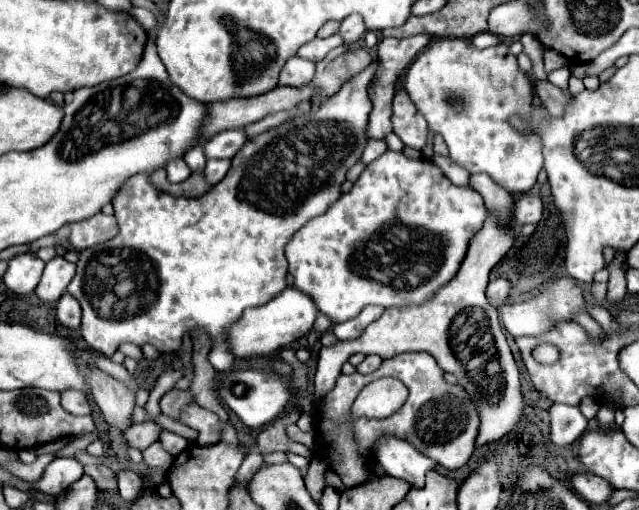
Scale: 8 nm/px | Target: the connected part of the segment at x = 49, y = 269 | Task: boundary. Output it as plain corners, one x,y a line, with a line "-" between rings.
56,257
46,263
40,283
36,287
36,295
42,301
54,303
66,291
66,285
70,283
72,277
74,277
74,263
66,261
64,257

